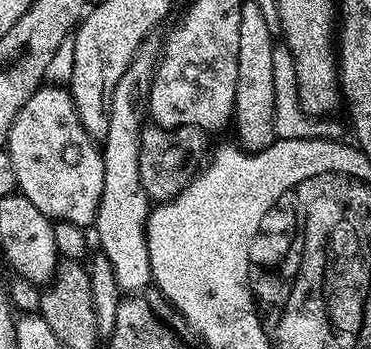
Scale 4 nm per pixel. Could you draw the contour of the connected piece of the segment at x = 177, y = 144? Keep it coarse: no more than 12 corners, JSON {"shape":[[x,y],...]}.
{"shape":[[196,125],[141,135],[141,187],[152,202],[183,192],[209,157]]}

